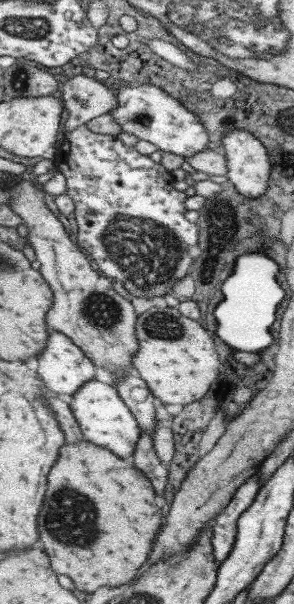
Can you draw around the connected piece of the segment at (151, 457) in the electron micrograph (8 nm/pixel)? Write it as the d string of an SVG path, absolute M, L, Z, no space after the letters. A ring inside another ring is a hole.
M140 429L140 438L136 443L135 451L132 451L132 463L136 464L136 467L139 467L140 471L151 480L156 495L162 496L166 487L167 467L156 457L152 447L152 437L146 435L142 429Z

